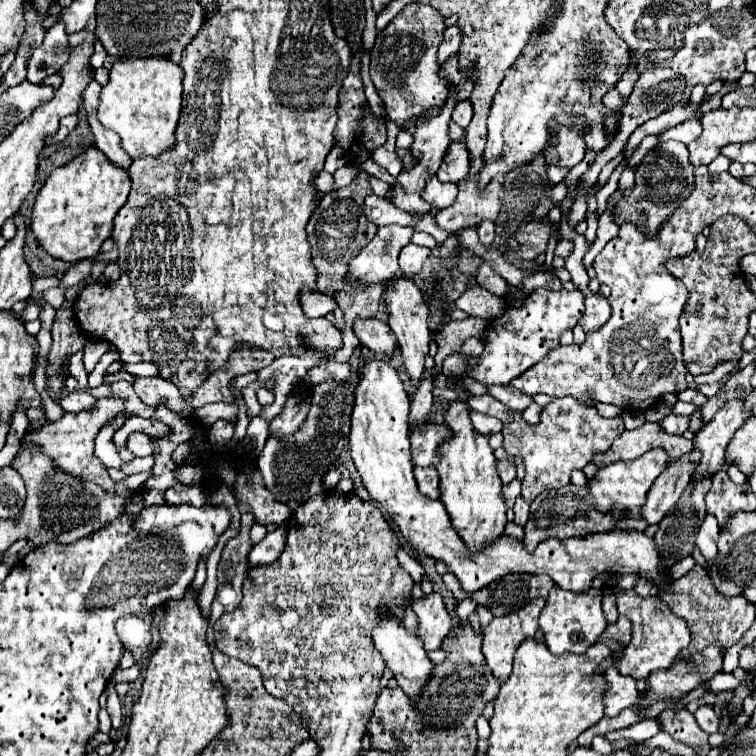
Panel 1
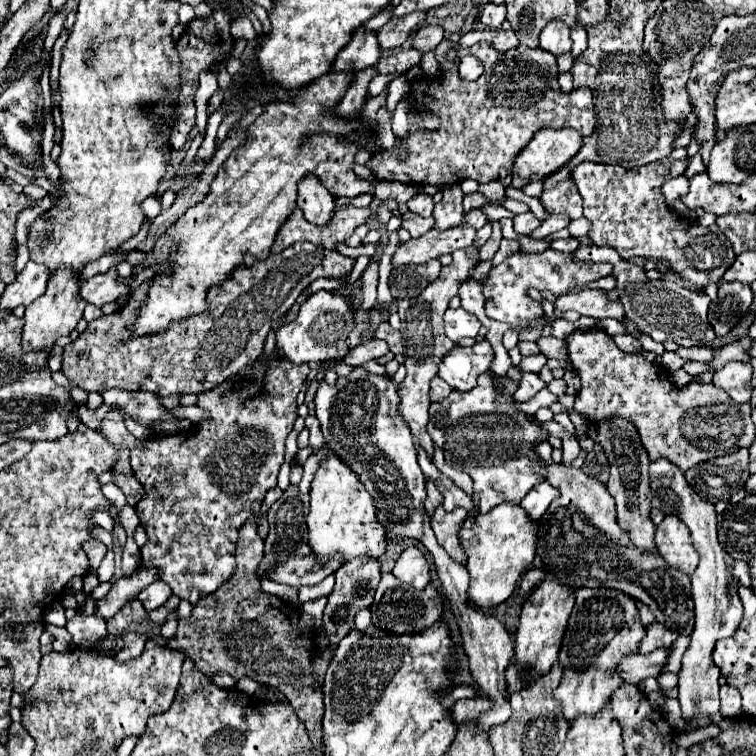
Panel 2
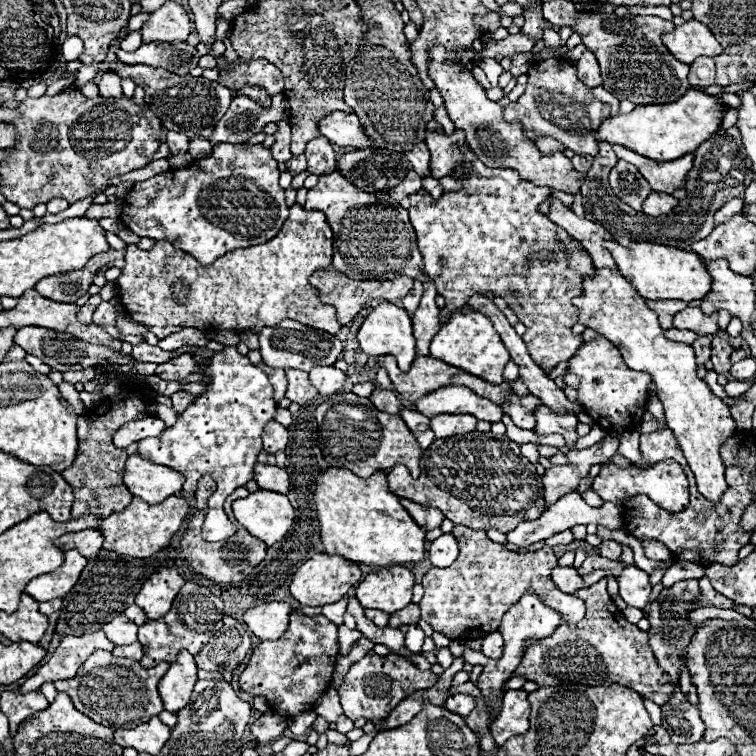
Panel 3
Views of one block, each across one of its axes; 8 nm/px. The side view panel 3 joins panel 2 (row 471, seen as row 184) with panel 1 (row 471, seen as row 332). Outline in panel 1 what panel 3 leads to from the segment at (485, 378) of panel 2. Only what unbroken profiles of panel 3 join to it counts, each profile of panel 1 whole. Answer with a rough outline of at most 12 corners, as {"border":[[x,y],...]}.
{"border":[[490,398],[504,450],[522,456],[522,498],[570,484],[624,432],[570,398],[528,426]]}

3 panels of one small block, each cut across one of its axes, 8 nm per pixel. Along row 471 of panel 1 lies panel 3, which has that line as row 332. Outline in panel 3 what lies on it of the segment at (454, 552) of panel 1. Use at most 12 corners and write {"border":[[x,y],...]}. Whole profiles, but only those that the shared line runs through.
{"border":[[382,302],[356,340],[370,356],[394,354],[400,370],[416,358],[412,320]]}

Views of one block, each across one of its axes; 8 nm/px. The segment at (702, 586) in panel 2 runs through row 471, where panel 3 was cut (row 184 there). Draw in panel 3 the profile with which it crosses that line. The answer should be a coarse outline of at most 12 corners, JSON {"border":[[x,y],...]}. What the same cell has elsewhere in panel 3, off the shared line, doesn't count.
{"border":[[612,146],[620,160],[634,164],[652,190],[672,194],[692,168],[694,154],[672,162],[644,158]]}

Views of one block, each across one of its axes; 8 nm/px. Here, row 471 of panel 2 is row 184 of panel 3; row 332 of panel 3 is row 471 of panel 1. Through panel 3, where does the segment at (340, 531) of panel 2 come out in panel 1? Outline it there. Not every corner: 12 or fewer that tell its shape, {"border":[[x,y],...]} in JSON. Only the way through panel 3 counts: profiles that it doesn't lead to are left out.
{"border":[[414,468],[418,488],[424,496],[438,500],[438,472]]}

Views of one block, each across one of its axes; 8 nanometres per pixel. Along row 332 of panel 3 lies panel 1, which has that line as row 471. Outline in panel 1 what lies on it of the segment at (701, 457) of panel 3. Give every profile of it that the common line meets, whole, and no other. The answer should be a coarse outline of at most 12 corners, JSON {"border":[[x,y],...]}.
{"border":[[666,450],[598,470],[588,484],[602,512],[642,506],[668,466]]}

